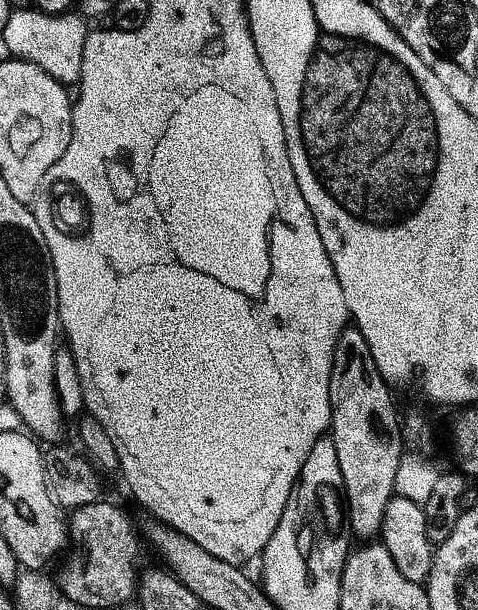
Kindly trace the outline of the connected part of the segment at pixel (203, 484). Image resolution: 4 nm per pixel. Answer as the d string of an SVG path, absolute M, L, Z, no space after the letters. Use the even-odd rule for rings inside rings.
M93 29L86 40L86 56L82 66L82 76L78 83L80 98L75 99L72 107L72 139L65 148L60 159L50 168L49 174L56 178L52 186L44 186L38 201L35 203L36 219L44 233L43 245L48 251L50 259L50 274L56 277L56 310L60 313L58 323L63 337L68 337L68 346L72 349L72 358L76 361L76 374L80 377L80 386L84 389L85 409L102 424L106 434L110 436L116 452L120 458L122 471L126 476L128 486L137 500L150 512L152 516L164 525L185 535L192 542L196 542L203 550L210 552L218 560L229 562L232 566L243 567L244 562L251 558L259 559L268 549L270 538L282 520L282 512L286 512L286 504L292 495L292 489L300 478L302 468L310 456L310 452L329 433L324 426L316 426L316 414L332 414L332 373L336 363L336 350L339 348L340 337L350 326L350 315L346 304L346 292L342 292L342 284L336 275L334 264L326 252L326 244L322 244L320 226L310 212L310 204L306 204L306 196L302 196L302 188L298 188L298 176L294 176L294 168L290 164L288 144L284 135L284 125L280 118L272 118L272 114L264 114L264 106L278 106L272 102L272 94L264 94L264 86L260 86L260 98L256 98L256 86L240 86L240 90L248 90L248 94L236 94L236 102L228 98L228 102L184 102L188 94L180 94L180 54L172 50L172 54L156 54L156 46L152 46L152 34L145 34L142 30L109 30ZM60 178L76 178L76 182L92 182L92 186L84 186L84 194L92 198L92 234L88 238L80 238L80 234L64 234L64 226L60 226L60 198L72 198L72 194L64 194L64 186L60 186ZM212 326L233 326L233 330L212 330ZM138 418L147 423L142 429L138 428Z

